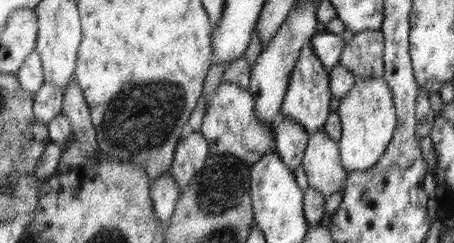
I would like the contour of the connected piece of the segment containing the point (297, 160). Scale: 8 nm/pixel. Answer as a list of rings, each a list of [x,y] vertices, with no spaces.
[[[284,116],[279,126],[274,129],[276,153],[292,170],[302,166],[306,148],[310,142],[310,134],[292,118]]]

